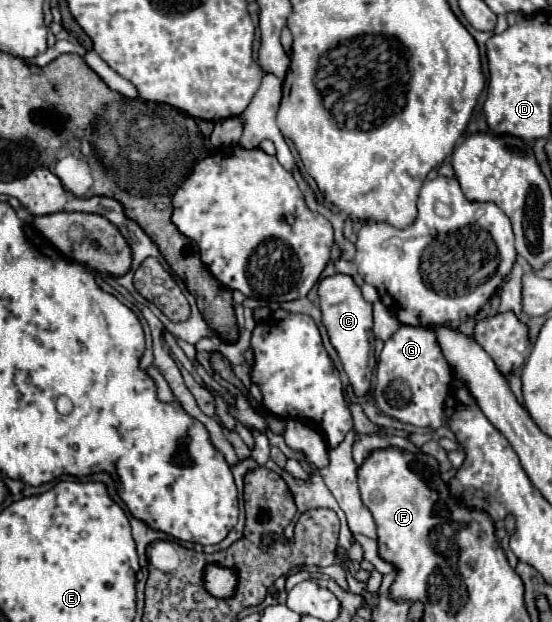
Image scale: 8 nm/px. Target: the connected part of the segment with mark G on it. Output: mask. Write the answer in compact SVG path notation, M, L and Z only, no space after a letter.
M400 325L400 329L384 343L378 359L378 375L374 399L384 415L416 427L438 429L444 425L442 411L452 383L452 371L440 353L436 335L426 327Z

